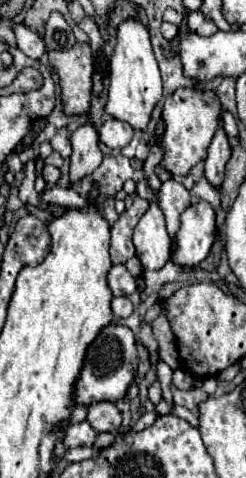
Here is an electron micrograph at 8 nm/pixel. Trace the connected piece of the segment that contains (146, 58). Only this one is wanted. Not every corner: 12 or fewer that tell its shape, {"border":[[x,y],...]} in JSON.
{"border":[[128,17],[110,57],[108,115],[146,129],[162,97],[148,29]]}

